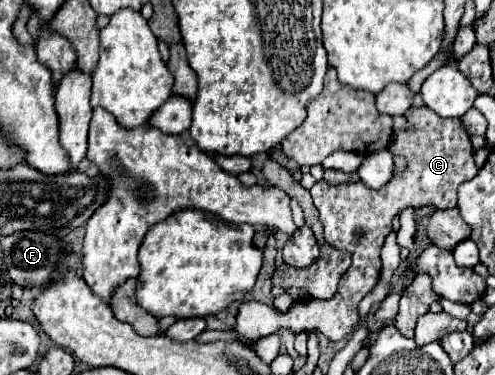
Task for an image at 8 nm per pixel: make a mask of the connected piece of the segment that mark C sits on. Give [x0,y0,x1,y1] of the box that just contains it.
[236,106,478,344]

